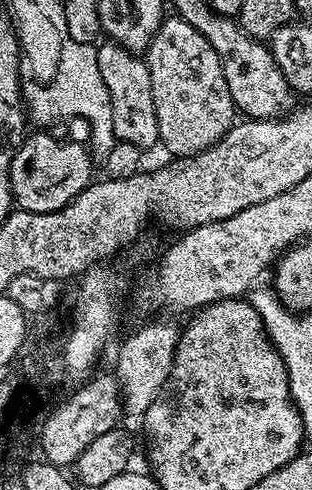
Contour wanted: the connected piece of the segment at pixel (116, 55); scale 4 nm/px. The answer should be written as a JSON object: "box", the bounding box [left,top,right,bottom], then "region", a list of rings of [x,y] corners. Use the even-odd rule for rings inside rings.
{"box":[96,43,159,151],"region":[[[112,43],[96,46],[99,75],[103,75],[103,83],[107,86],[111,99],[111,123],[113,134],[118,141],[135,143],[142,151],[159,141],[159,123],[155,119],[155,99],[151,95],[151,71],[149,62],[144,56],[130,53],[122,45]]]}

